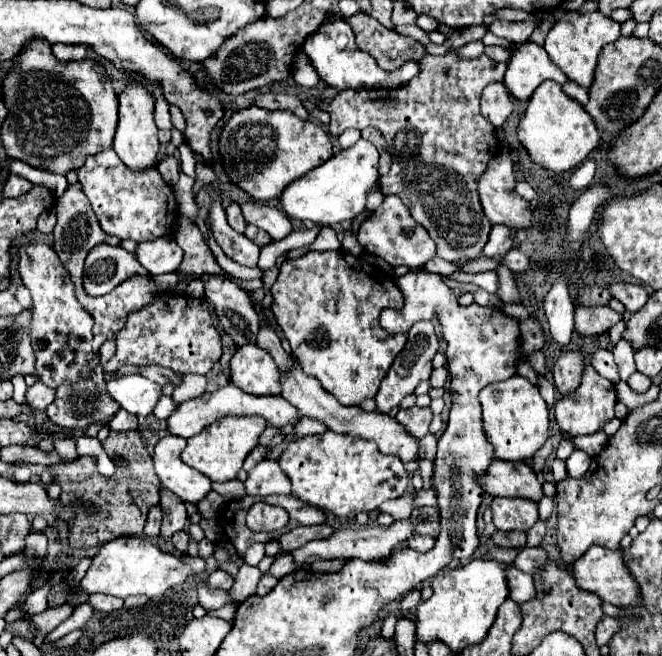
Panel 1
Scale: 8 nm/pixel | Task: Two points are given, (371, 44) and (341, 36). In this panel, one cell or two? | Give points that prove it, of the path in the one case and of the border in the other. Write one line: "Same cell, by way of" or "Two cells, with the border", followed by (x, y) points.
Two cells, with the border (344, 20), (346, 24), (350, 25), (351, 31), (354, 33), (356, 46), (362, 52), (370, 55), (371, 59), (375, 60), (375, 63), (378, 63)

